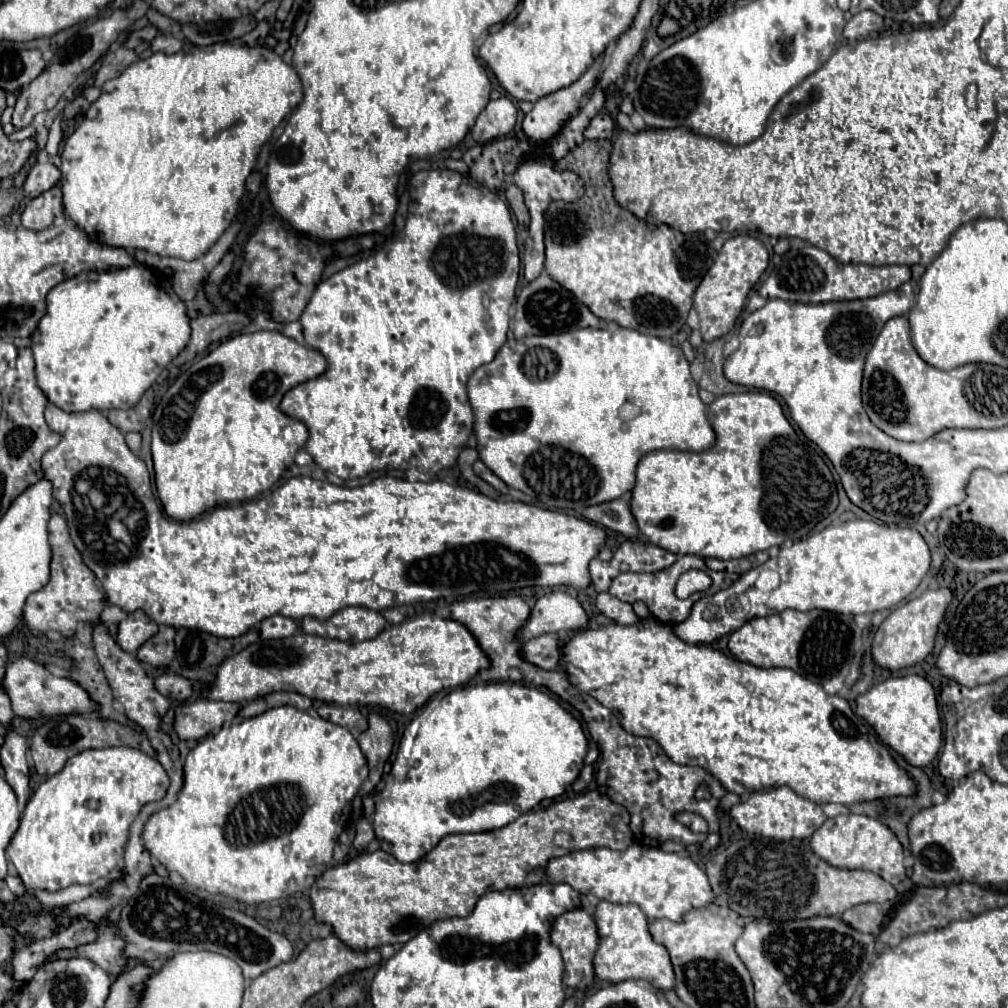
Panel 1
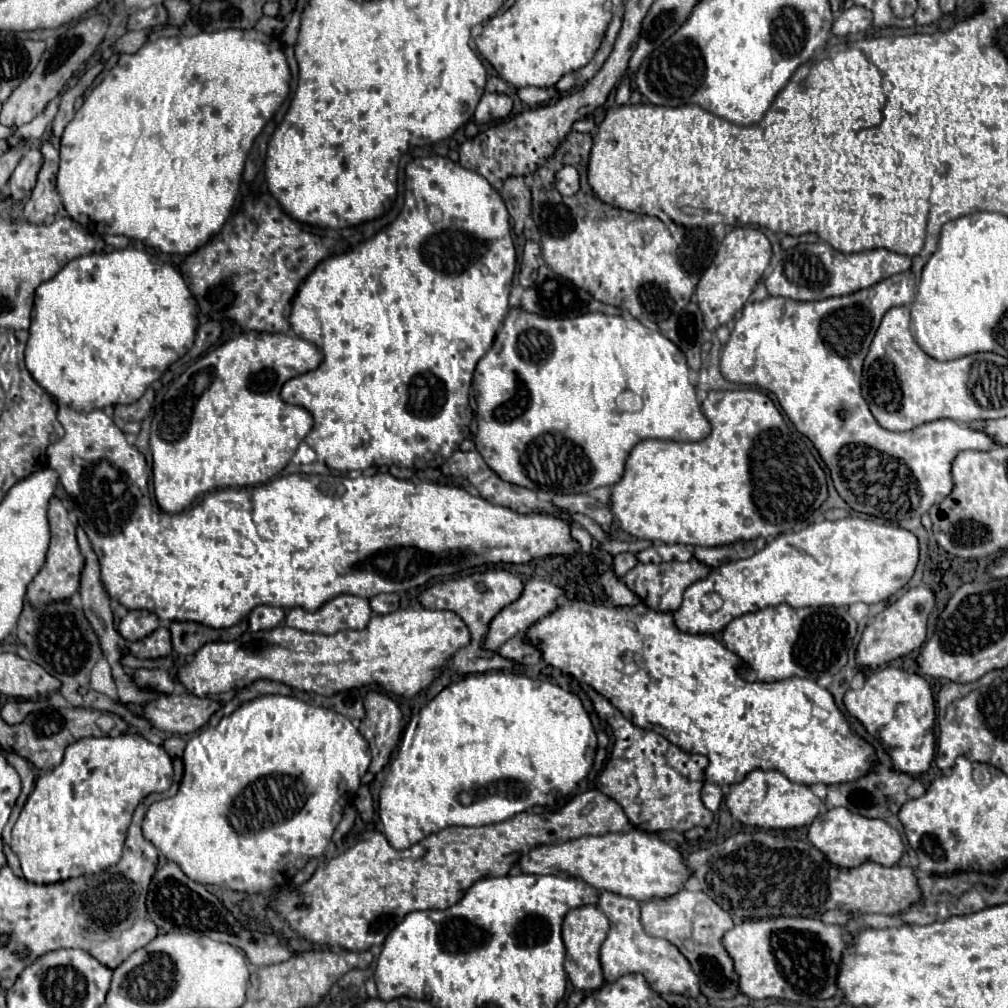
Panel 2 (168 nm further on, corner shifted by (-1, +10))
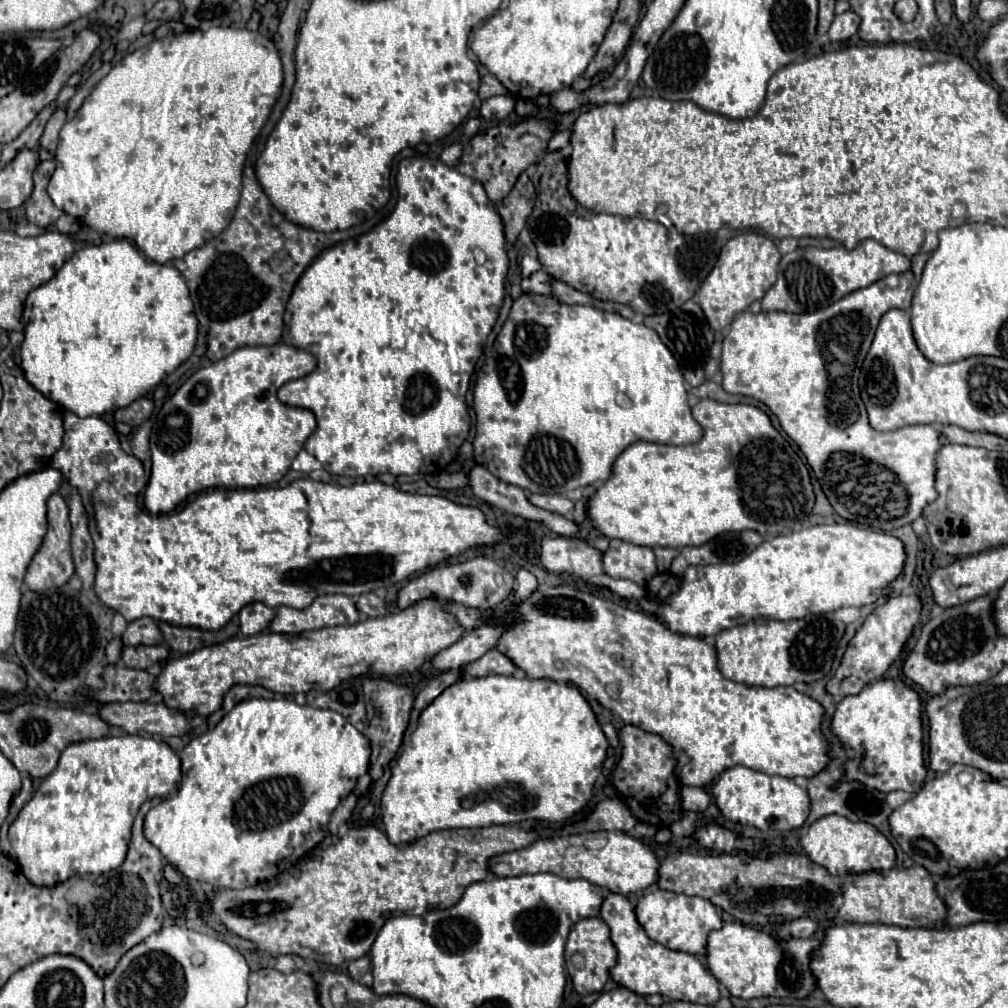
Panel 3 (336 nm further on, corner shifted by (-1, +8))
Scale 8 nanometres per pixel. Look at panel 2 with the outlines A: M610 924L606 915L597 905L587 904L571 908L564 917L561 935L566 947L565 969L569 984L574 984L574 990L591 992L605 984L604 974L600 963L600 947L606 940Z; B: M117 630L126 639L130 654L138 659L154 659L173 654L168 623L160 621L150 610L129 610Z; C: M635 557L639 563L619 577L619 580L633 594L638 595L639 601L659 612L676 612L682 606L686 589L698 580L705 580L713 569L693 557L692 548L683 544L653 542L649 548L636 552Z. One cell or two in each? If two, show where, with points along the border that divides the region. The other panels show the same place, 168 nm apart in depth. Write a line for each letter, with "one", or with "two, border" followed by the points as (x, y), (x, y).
A: one
B: two, border (163, 623), (148, 635), (131, 641), (128, 644)
C: two, border (692, 556), (685, 562), (639, 562)

